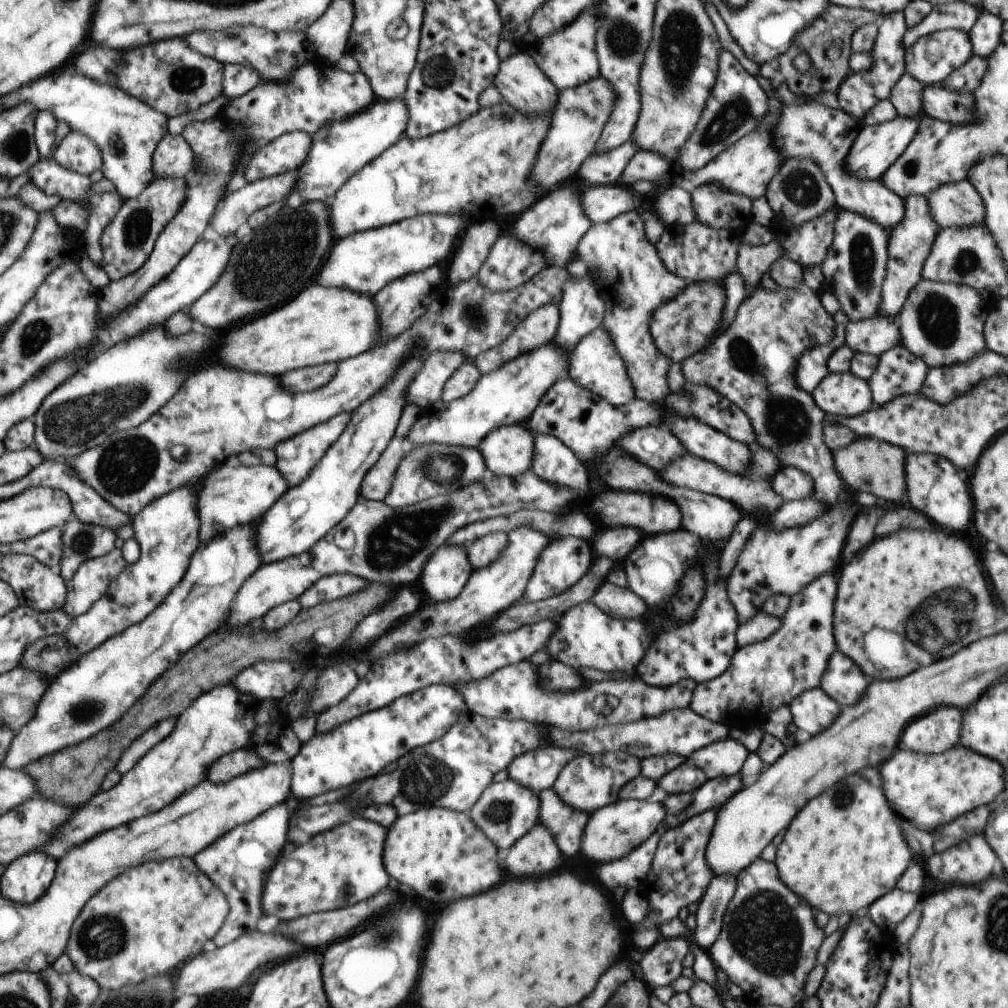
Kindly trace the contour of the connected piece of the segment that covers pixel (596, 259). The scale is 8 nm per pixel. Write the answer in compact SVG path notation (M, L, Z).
M630 211L610 222L592 224L576 246L576 259L582 260L589 270L598 272L600 298L606 304L601 326L624 360L636 399L660 402L670 394L668 368L672 360L656 348L650 334L650 320L654 310L684 292L688 282L666 270L656 247L646 238L644 219L645 216Z

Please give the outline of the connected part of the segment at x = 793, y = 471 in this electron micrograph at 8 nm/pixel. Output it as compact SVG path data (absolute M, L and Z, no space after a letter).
M793 466L781 467L769 480L774 492L784 500L800 500L814 492L814 480L810 474Z

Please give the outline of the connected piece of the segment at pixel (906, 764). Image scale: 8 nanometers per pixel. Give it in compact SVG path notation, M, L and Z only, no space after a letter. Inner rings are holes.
M963 746L942 754L895 750L888 760L880 764L880 774L892 810L910 820L912 828L929 833L938 826L954 822L969 810L994 802L1005 786L1004 770L996 760Z

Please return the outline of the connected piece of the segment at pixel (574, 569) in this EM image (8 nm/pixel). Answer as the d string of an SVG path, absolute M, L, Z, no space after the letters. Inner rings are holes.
M566 536L566 538L558 538L554 542L550 542L550 546L546 546L538 558L532 578L528 580L528 586L524 590L523 602L536 602L546 600L562 592L566 592L568 588L572 588L590 568L590 564L594 560L595 555L590 552L590 546L586 540L582 538L574 538L574 536ZM574 546L576 546L576 554L574 554Z

